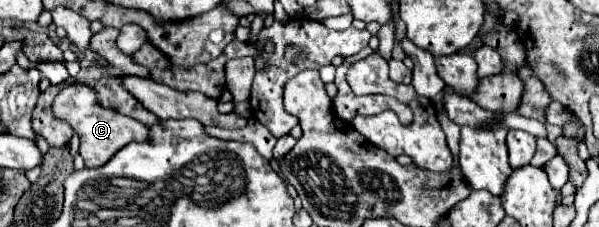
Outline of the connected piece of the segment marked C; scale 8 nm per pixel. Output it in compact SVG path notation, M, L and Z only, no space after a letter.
M79 82L65 84L63 90L55 96L53 114L55 114L55 118L67 122L79 134L79 140L83 146L81 156L83 156L87 168L99 168L99 166L107 164L131 140L141 142L149 134L149 128L143 122L139 122L135 118L127 118L125 114L119 114L111 108L99 106L95 88L91 88L89 84L79 84Z

